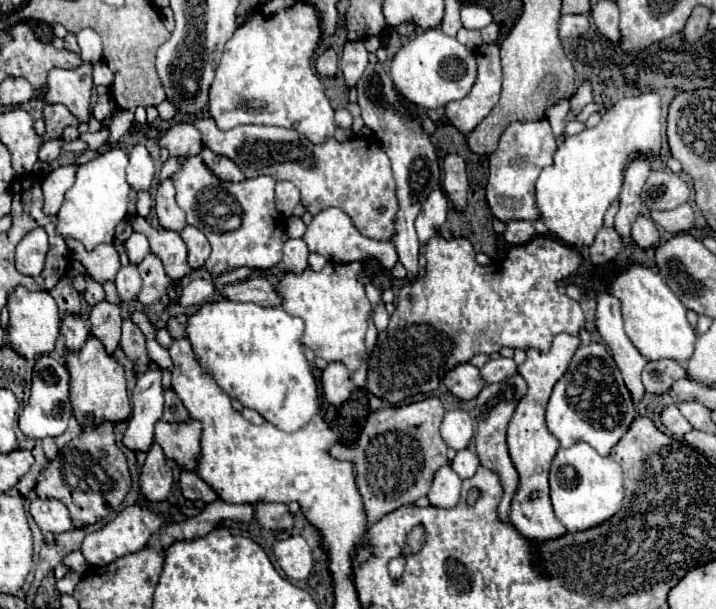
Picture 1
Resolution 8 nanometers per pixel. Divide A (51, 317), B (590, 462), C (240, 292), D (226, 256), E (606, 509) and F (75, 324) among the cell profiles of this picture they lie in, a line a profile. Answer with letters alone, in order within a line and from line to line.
A
B E
C
D
F

